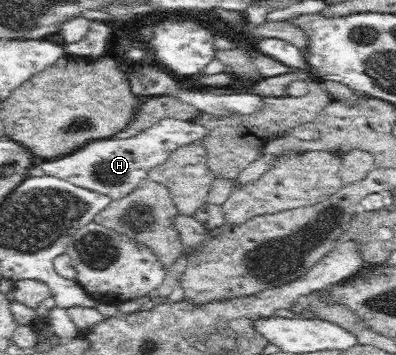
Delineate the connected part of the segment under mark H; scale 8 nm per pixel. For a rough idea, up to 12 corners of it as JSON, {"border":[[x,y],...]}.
{"border":[[162,119],[128,139],[104,138],[44,174],[106,195],[130,195],[153,168],[208,130]]}

